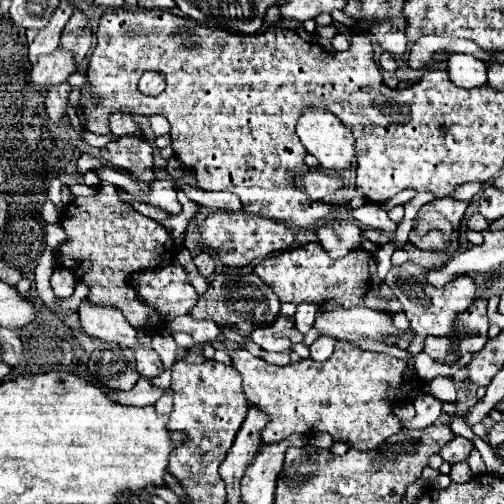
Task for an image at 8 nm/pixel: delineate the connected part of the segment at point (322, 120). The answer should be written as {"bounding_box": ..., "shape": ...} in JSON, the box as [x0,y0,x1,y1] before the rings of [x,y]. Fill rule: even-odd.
{"bounding_box":[297,109,355,173],"shape":[[[305,109],[297,123],[297,135],[303,143],[303,147],[319,159],[319,167],[325,173],[345,173],[351,169],[351,163],[355,159],[355,139],[351,131],[329,111],[323,109]]]}

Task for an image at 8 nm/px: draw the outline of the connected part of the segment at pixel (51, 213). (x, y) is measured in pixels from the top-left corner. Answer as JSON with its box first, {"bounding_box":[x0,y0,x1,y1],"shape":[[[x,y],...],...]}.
{"bounding_box":[41,199,61,223],"shape":[[[47,199],[42,205],[41,216],[46,223],[55,223],[55,221],[60,220],[61,213],[57,210],[54,204],[49,199]]]}

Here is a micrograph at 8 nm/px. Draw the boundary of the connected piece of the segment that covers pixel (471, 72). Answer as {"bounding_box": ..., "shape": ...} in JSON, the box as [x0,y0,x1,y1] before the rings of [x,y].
{"bounding_box":[447,53,487,87],"shape":[[[455,53],[447,61],[447,73],[457,87],[483,87],[487,83],[487,67],[473,55]]]}

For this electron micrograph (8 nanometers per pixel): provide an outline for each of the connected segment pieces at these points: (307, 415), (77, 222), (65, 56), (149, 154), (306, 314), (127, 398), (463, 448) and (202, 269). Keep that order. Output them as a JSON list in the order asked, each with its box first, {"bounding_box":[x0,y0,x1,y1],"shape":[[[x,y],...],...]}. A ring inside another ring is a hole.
[{"bounding_box":[231,341,421,449],"shape":[[[337,341],[333,355],[323,363],[303,359],[279,367],[251,355],[247,349],[231,351],[231,359],[243,377],[249,403],[269,415],[269,423],[261,433],[263,443],[277,443],[293,433],[327,431],[335,441],[349,441],[355,449],[373,449],[403,427],[393,413],[395,401],[389,397],[389,389],[405,393],[409,399],[421,393],[419,381],[411,379],[413,373],[409,373],[407,361],[363,351],[349,341]]]},{"bounding_box":[55,181,177,333],"shape":[[[105,181],[99,183],[95,195],[75,197],[67,205],[61,225],[67,241],[55,249],[57,263],[69,269],[77,283],[89,287],[89,301],[93,301],[93,305],[113,305],[113,309],[121,309],[135,329],[155,333],[159,325],[163,325],[163,317],[155,307],[139,299],[131,279],[141,271],[153,271],[161,263],[175,259],[177,245],[169,231],[159,221],[141,215],[129,203],[121,201],[119,189]]]},{"bounding_box":[31,49,77,93],"shape":[[[55,49],[49,55],[41,55],[37,65],[31,69],[31,85],[33,89],[47,93],[49,87],[61,85],[75,73],[77,67],[73,63],[73,53],[65,49]]]},{"bounding_box":[101,133,153,181],"shape":[[[135,133],[131,135],[121,135],[119,139],[111,141],[101,149],[101,159],[115,167],[129,171],[135,175],[139,181],[153,181],[153,147],[147,137],[137,137]]]},{"bounding_box":[295,303,319,335],"shape":[[[299,303],[297,305],[297,313],[295,313],[295,327],[305,335],[309,331],[309,327],[313,325],[315,313],[319,311],[319,305],[315,303]]]},{"bounding_box":[115,377,169,405],"shape":[[[141,377],[131,391],[115,393],[115,401],[123,403],[123,405],[153,405],[167,391],[169,389],[161,389],[161,387],[153,385],[149,377]]]},{"bounding_box":[439,437,475,463],"shape":[[[455,437],[453,441],[449,441],[449,445],[445,445],[439,453],[445,461],[449,463],[461,463],[461,461],[467,461],[467,457],[471,455],[471,451],[475,449],[473,441],[471,439],[465,439],[465,437]]]},{"bounding_box":[195,251,217,279],"shape":[[[201,251],[201,253],[195,257],[195,265],[197,265],[199,273],[201,273],[205,279],[209,279],[209,277],[215,273],[215,267],[217,267],[215,257],[213,257],[213,253],[209,253],[209,251]]]}]

